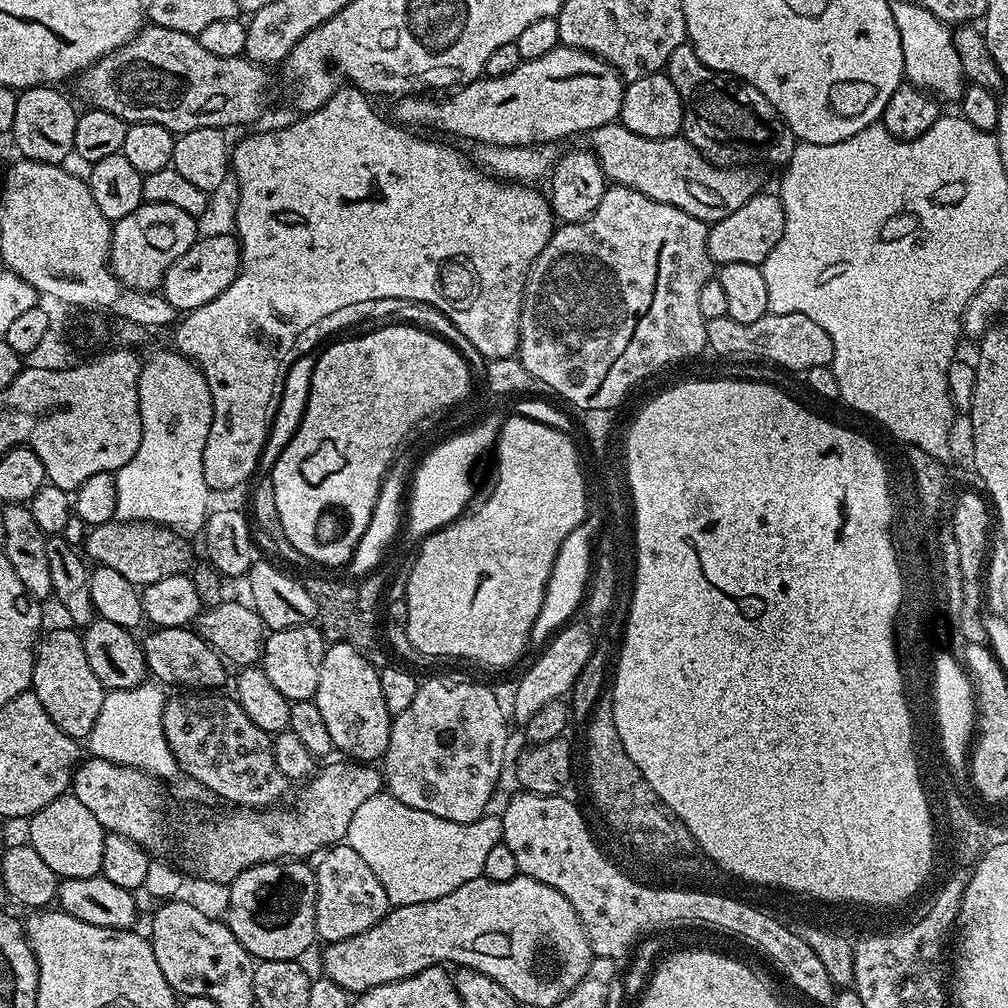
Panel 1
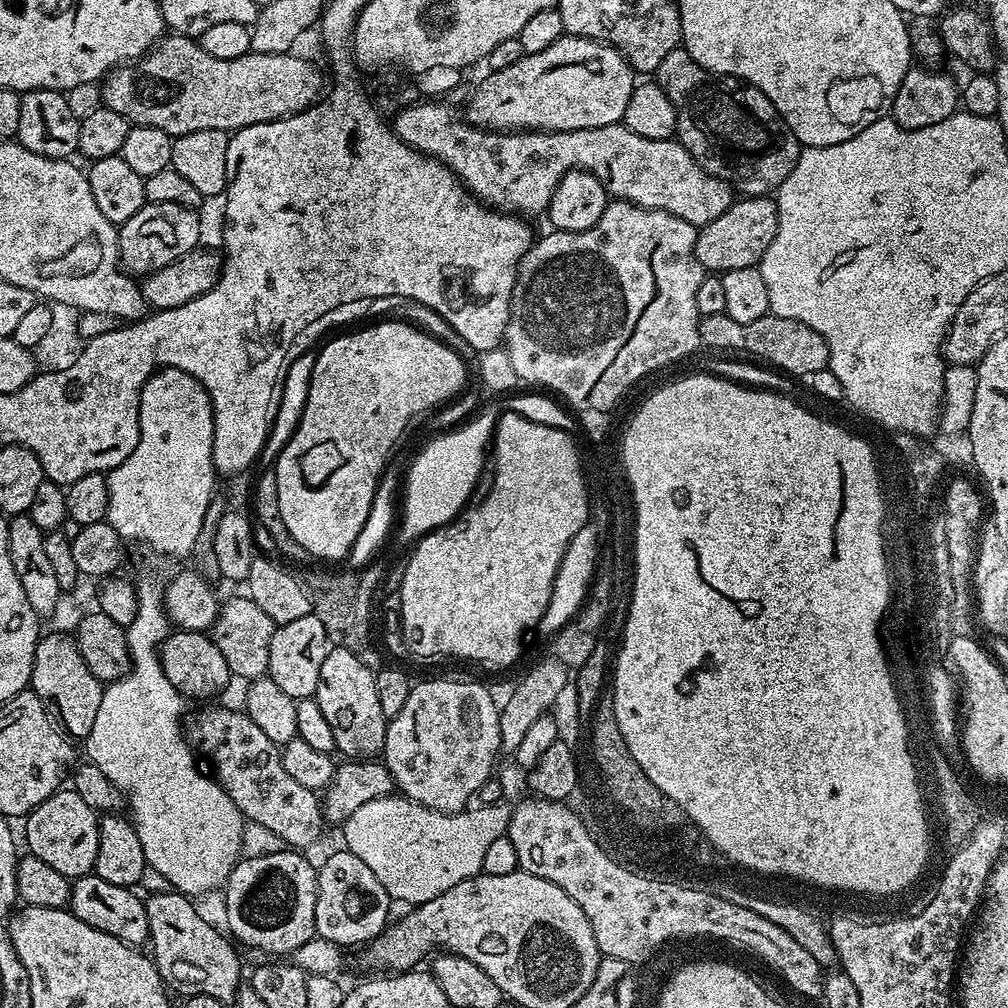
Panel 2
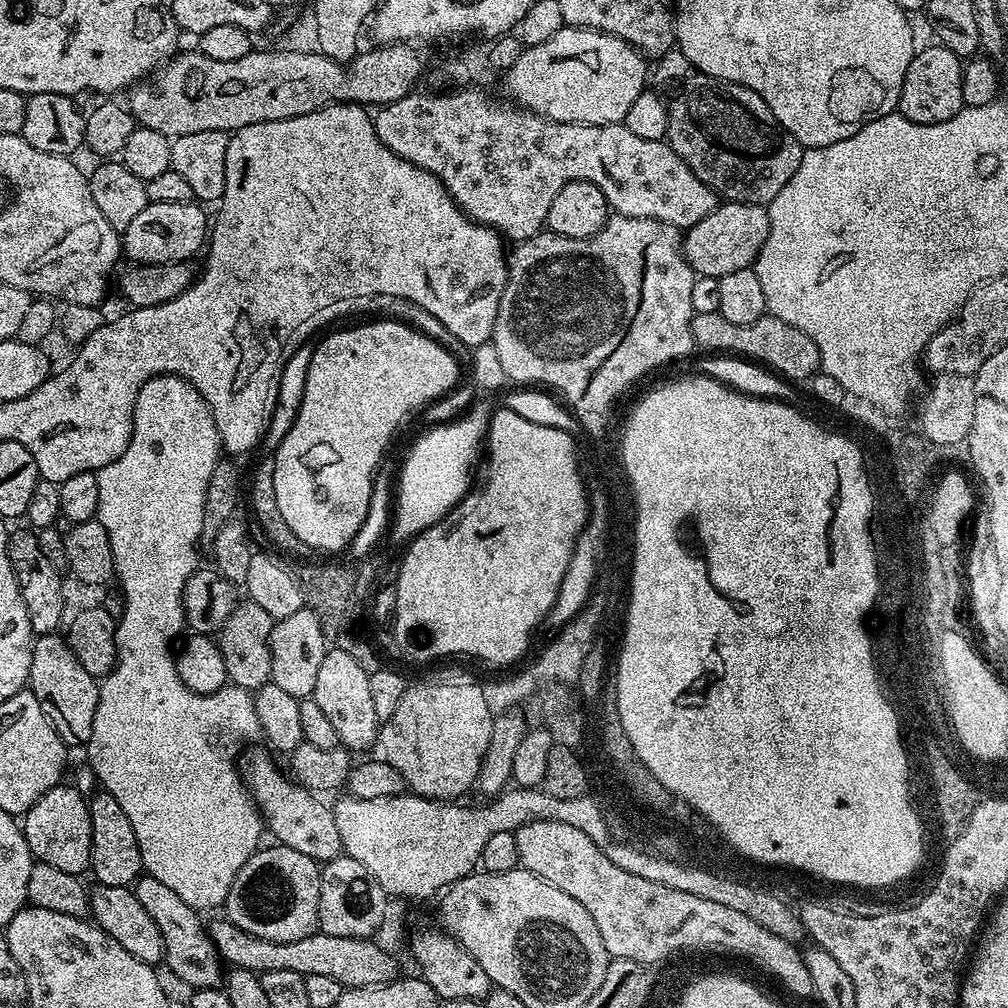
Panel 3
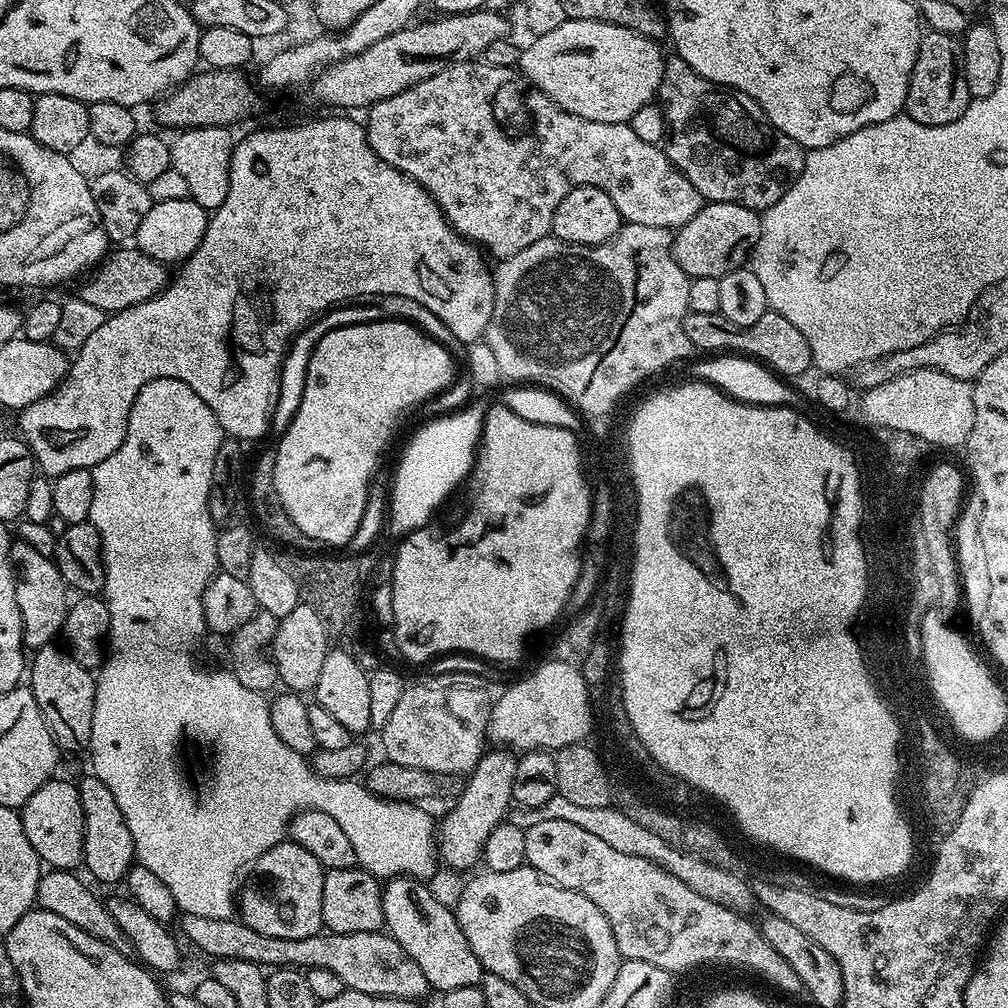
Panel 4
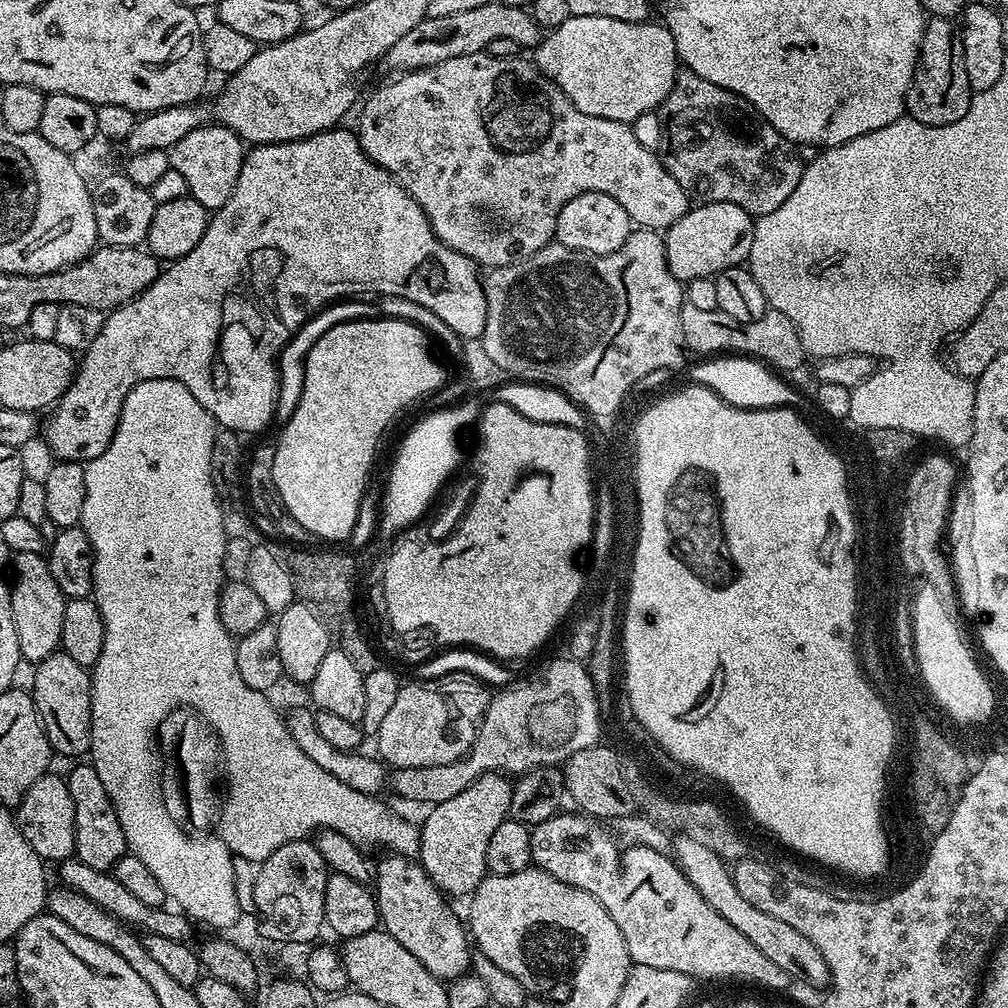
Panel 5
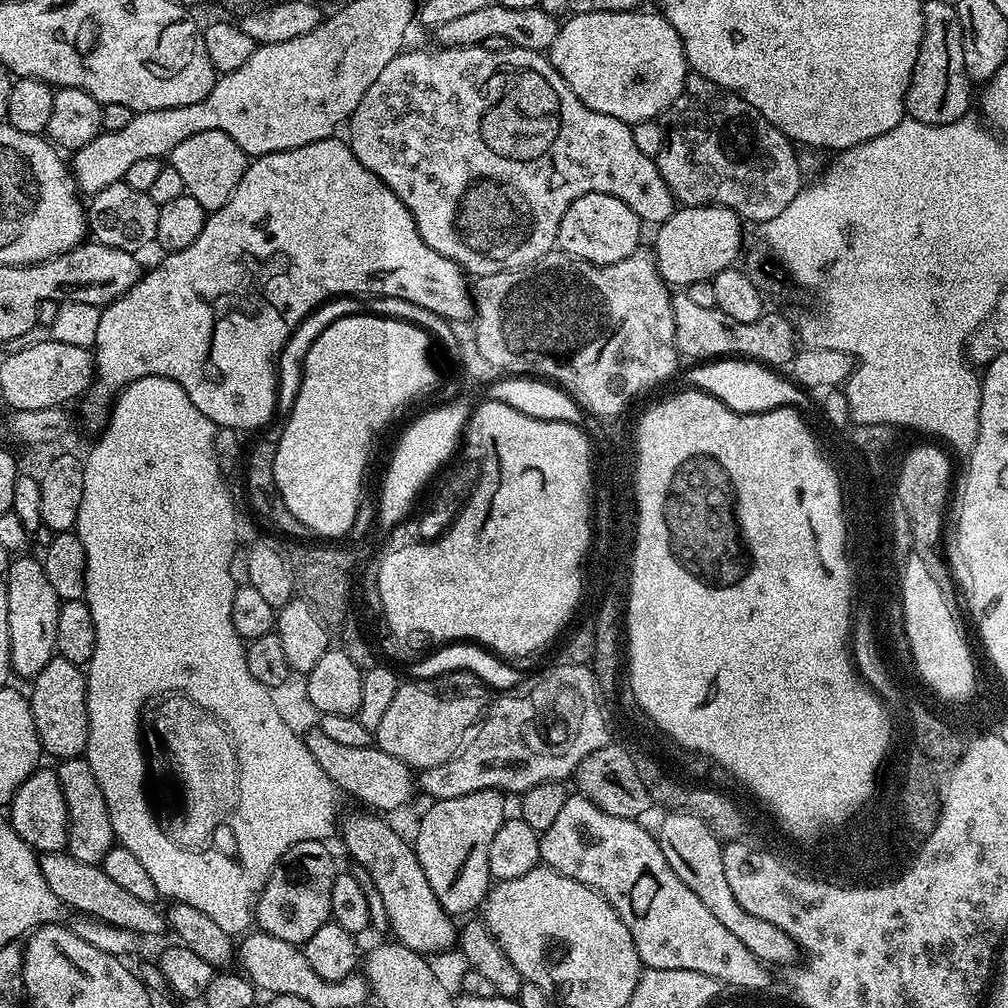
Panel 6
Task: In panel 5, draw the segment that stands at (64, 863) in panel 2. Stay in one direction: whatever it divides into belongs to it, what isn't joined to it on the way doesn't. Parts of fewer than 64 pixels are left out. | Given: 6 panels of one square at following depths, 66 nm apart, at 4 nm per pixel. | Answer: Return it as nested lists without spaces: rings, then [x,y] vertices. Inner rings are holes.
[[[46,774],[26,790],[26,794],[20,799],[20,803],[15,805],[14,815],[16,825],[30,842],[34,854],[38,854],[41,860],[51,862],[51,860],[71,861],[76,855],[74,846],[74,802],[70,799],[68,781],[63,775],[52,776]]]

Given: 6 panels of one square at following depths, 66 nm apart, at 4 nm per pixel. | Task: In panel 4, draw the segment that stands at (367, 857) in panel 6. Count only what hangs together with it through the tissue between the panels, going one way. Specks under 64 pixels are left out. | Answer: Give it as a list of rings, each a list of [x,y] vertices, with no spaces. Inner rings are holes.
[[[411,876],[389,879],[382,888],[382,910],[384,928],[418,962],[418,970],[426,974],[429,989],[443,994],[462,987],[474,987],[483,980],[485,970],[478,962],[478,954],[470,950],[462,926],[458,926],[456,913],[448,908],[428,889],[427,883],[414,880]]]

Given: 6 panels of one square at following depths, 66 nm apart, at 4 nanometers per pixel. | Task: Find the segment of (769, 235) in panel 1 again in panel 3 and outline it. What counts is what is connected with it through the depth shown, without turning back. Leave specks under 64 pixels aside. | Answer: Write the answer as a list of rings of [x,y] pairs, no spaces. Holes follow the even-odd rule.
[[[724,202],[713,212],[706,214],[706,218],[702,218],[702,222],[698,222],[693,228],[689,228],[683,233],[684,257],[697,276],[715,276],[719,278],[726,274],[734,274],[734,270],[742,270],[755,265],[756,255],[762,250],[769,230],[770,218],[765,205]]]

